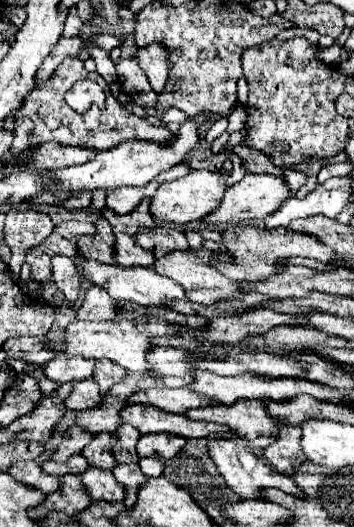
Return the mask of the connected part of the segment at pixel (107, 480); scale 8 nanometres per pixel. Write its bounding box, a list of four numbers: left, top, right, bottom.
[79,467,125,501]

